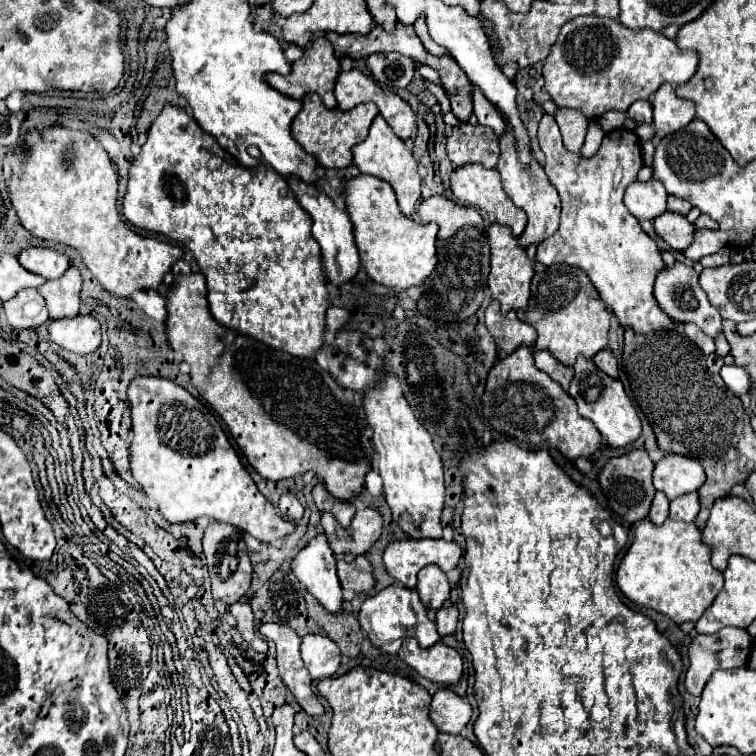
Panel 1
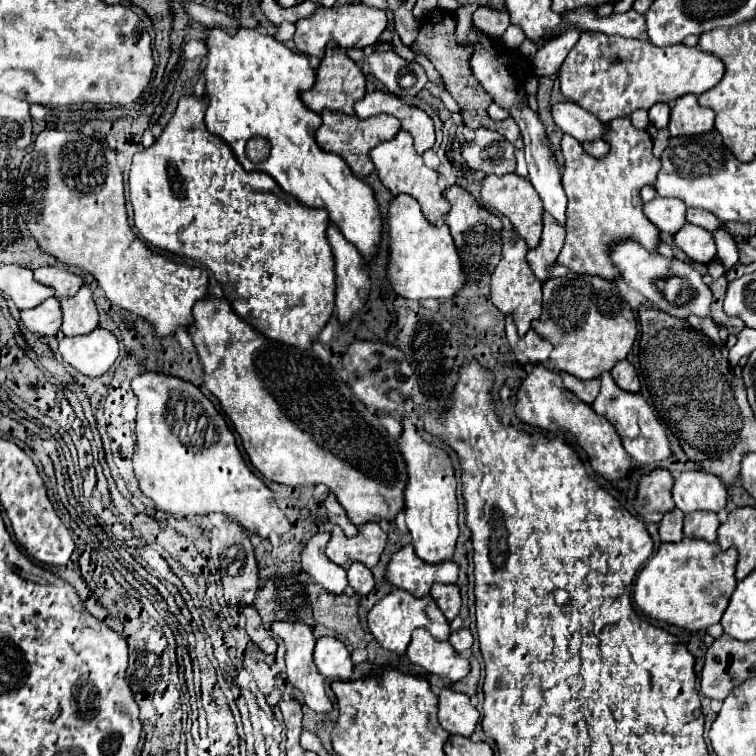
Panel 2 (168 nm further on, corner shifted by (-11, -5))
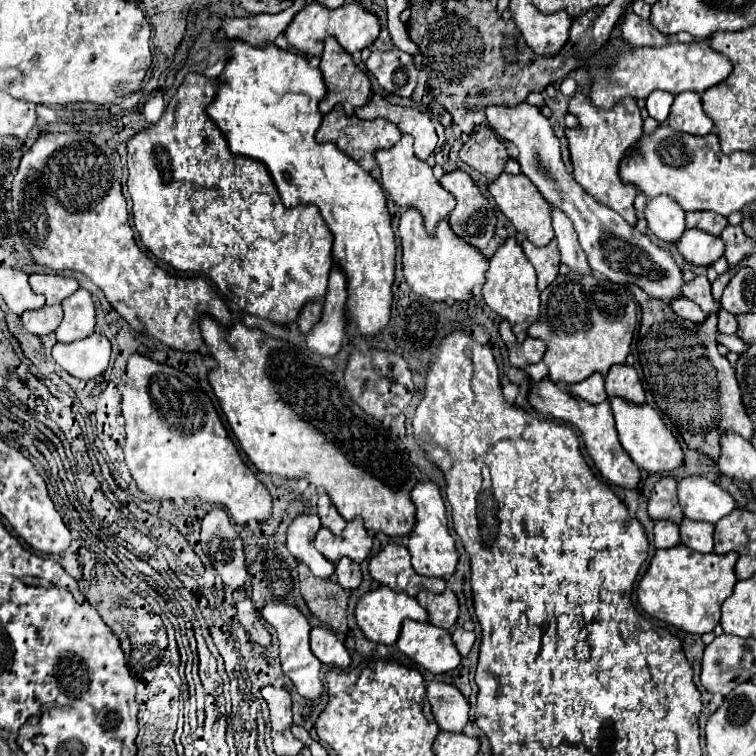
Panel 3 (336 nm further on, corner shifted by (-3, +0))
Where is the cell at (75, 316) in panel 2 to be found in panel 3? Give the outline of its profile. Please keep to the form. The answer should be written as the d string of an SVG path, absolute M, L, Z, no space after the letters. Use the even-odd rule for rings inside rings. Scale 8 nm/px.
M85 289L75 291L75 295L67 297L63 301L65 317L61 325L57 327L55 335L61 343L73 343L79 339L85 339L95 329L95 305L91 299L91 293Z

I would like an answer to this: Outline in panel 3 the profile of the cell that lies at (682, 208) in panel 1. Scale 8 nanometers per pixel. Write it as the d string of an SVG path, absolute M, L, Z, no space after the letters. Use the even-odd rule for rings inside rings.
M695 211L687 213L687 227L689 229L701 229L711 235L721 235L721 231L727 227L727 219L723 215L715 215L711 211Z

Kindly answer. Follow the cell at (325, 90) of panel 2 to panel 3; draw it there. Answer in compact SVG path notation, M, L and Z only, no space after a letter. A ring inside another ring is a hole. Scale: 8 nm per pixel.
M333 37L325 39L321 73L327 83L327 99L319 103L323 115L331 111L337 103L345 107L347 115L353 115L355 107L363 107L371 99L369 77L355 65L353 57L343 51L343 47Z

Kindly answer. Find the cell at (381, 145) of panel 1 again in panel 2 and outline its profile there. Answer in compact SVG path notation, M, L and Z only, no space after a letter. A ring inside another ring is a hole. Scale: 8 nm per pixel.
M401 130L395 134L395 138L391 140L385 140L383 144L379 144L377 148L373 148L369 152L373 164L375 164L375 170L379 174L379 180L383 182L385 188L391 190L391 194L409 194L413 196L419 206L421 206L421 212L423 216L427 218L429 224L433 226L441 226L443 224L443 216L447 214L449 210L449 204L447 200L443 200L443 192L437 184L437 172L435 170L429 170L425 164L423 164L423 158L421 154L415 152L413 148L413 140L411 140L411 134Z

